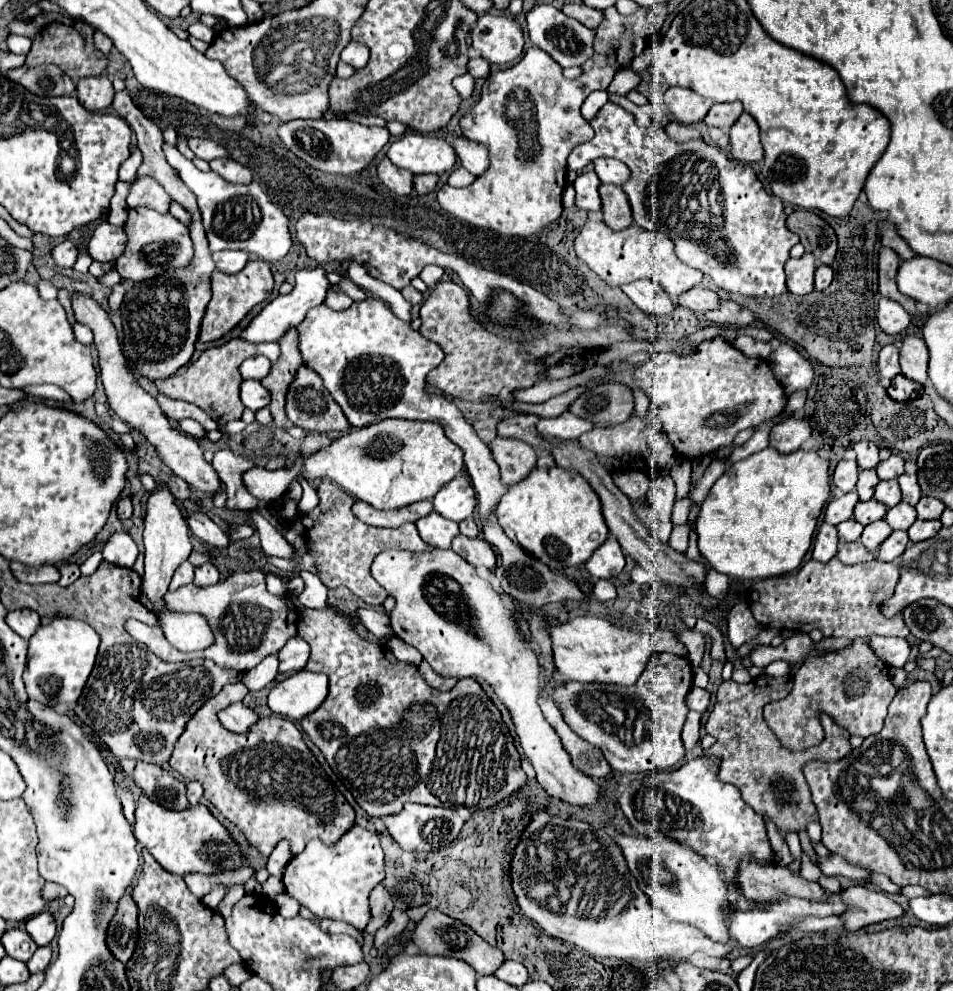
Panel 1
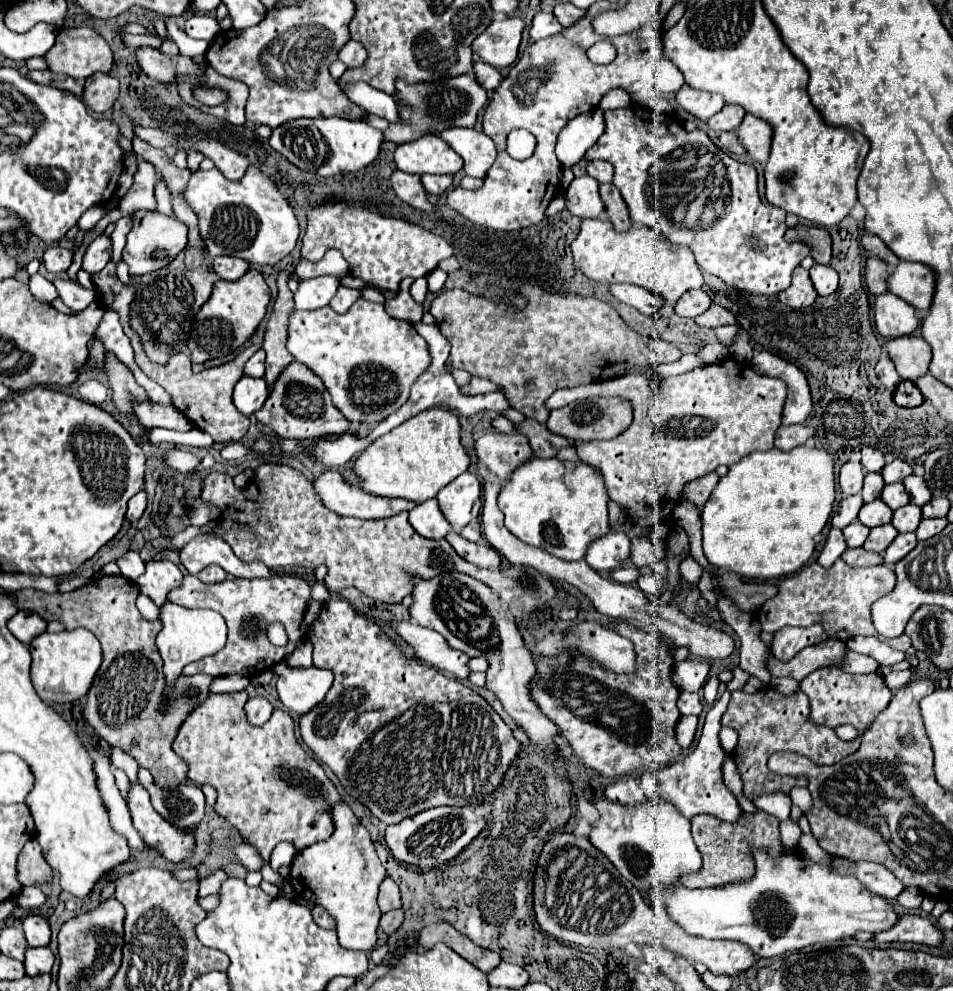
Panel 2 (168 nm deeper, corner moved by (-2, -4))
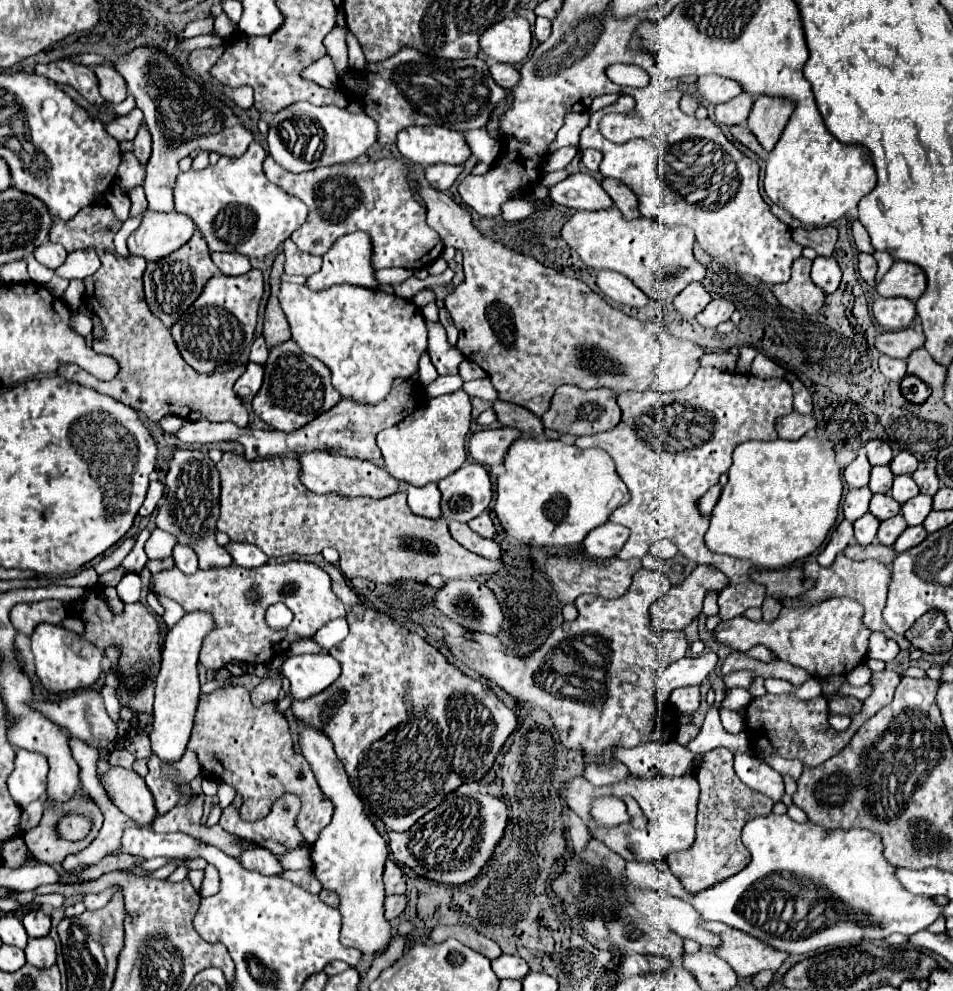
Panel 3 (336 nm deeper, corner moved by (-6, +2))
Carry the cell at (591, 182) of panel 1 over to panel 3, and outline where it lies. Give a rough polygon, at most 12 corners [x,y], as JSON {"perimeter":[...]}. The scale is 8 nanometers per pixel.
{"perimeter":[[571,174],[549,188],[555,204],[605,210],[611,196],[589,174]]}

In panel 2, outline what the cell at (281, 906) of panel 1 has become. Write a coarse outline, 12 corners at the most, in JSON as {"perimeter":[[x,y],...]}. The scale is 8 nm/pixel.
{"perimeter":[[280,842],[270,856],[270,865],[279,872],[282,863],[291,863],[297,854],[290,842]]}

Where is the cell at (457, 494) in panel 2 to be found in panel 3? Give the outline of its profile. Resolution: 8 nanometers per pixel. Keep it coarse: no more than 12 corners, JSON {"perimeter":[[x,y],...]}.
{"perimeter":[[481,464],[437,482],[441,516],[469,522],[493,500]]}

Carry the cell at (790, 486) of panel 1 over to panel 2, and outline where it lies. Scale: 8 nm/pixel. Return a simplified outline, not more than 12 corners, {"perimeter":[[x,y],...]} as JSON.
{"perimeter":[[781,426],[701,512],[711,566],[747,580],[807,564],[835,502],[815,430]]}

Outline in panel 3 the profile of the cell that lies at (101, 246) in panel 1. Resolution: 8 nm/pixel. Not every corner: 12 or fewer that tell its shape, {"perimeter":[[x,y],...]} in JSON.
{"perimeter":[[93,248],[75,250],[55,274],[85,280],[99,268]]}

